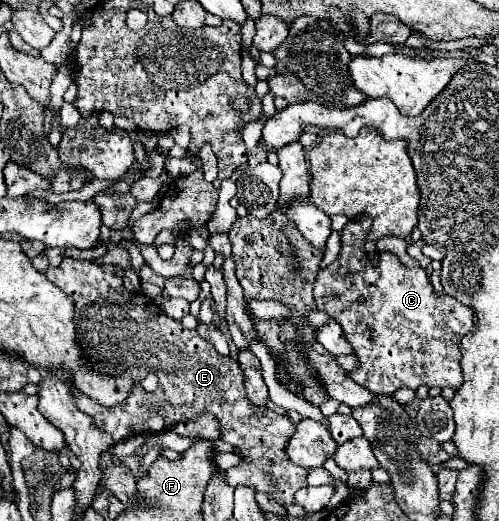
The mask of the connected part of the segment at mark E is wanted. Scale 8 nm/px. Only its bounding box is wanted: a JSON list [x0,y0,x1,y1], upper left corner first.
[45,257,307,505]

